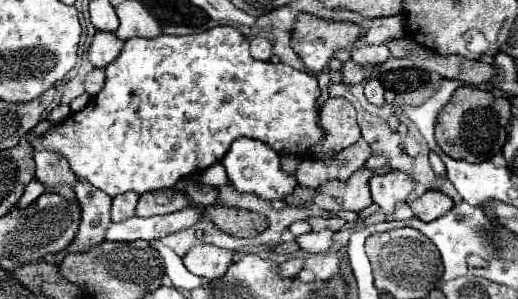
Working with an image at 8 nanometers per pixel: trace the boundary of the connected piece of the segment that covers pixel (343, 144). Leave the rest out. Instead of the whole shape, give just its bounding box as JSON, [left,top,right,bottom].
[312,97,358,159]

